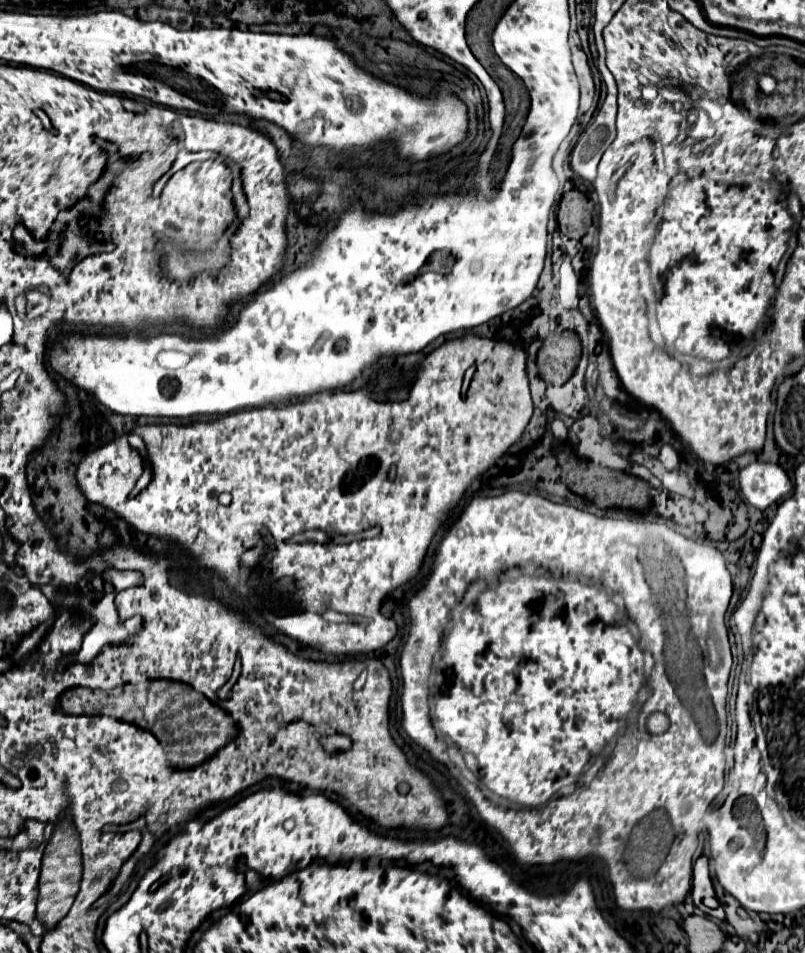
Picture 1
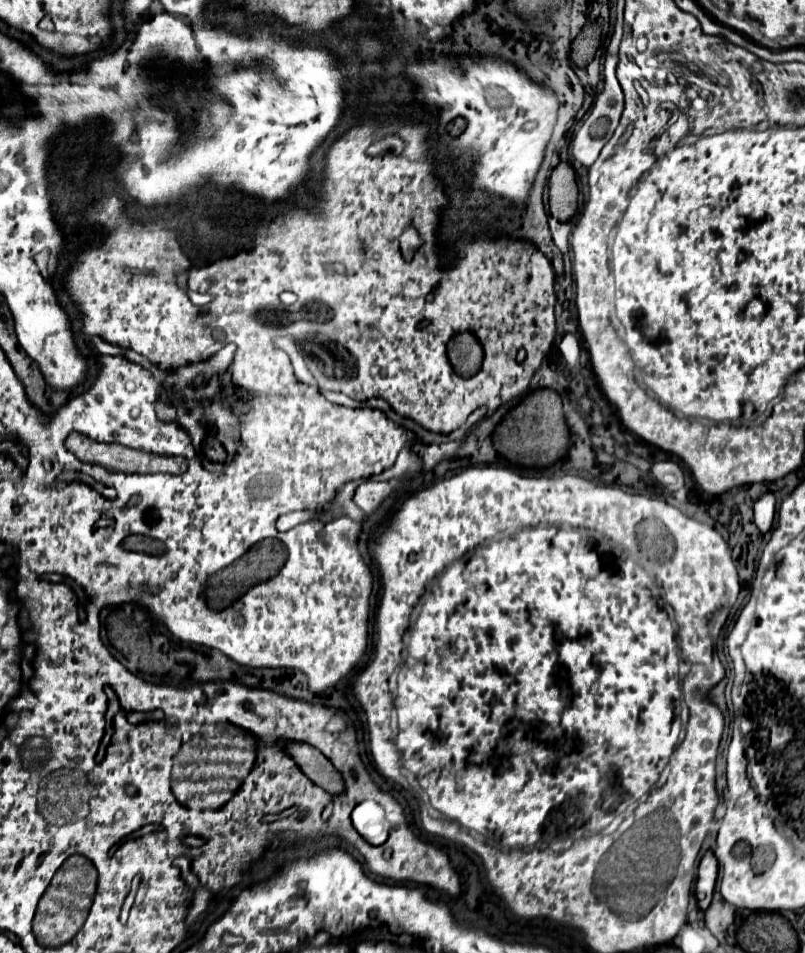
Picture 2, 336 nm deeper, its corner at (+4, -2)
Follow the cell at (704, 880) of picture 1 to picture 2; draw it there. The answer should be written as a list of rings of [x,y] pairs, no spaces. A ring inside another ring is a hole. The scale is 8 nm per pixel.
[[[706,851],[698,865],[698,877],[696,877],[696,897],[700,901],[700,909],[706,909],[712,901],[712,893],[718,879],[718,859],[712,851]]]

